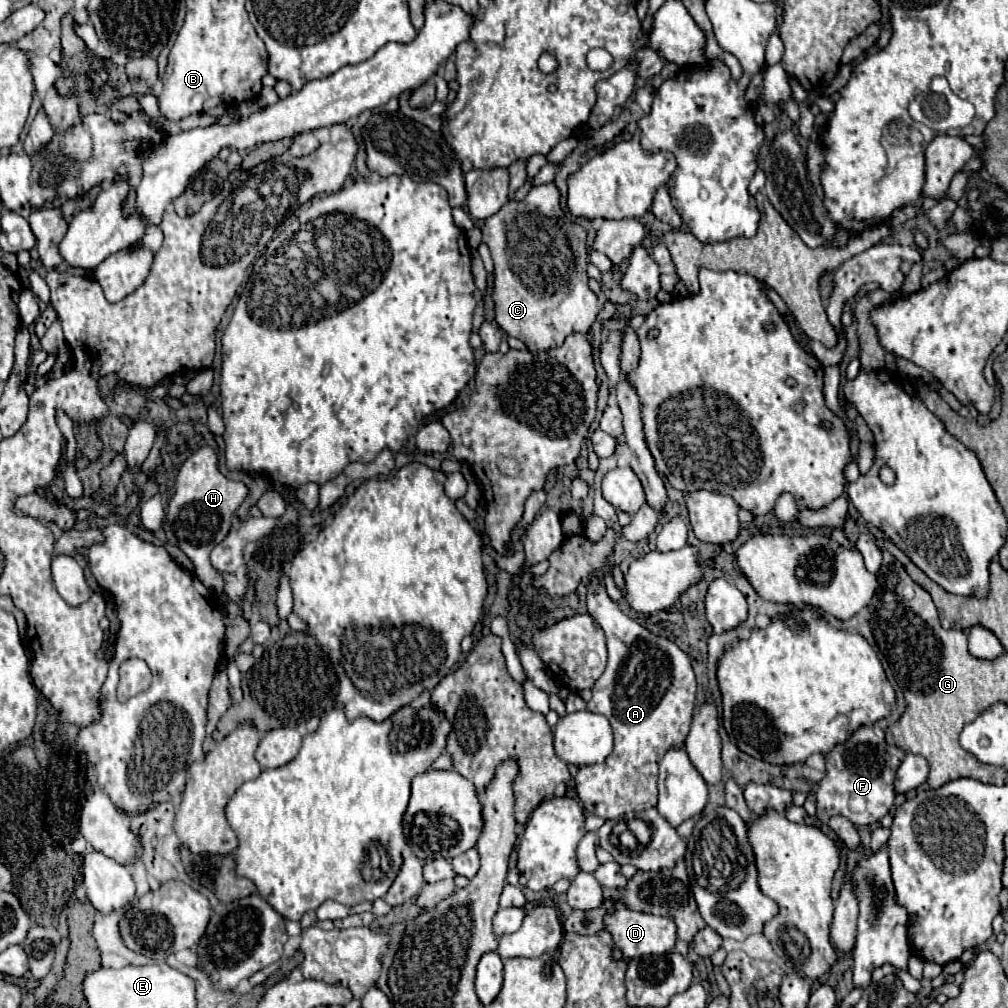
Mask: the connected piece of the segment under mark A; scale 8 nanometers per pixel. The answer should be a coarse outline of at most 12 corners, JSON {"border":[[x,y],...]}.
{"border":[[587,581],[609,663],[591,709],[615,747],[575,791],[603,819],[657,805],[695,705],[687,653]]}

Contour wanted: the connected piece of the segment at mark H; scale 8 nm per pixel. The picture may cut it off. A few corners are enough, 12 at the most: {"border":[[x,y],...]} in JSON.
{"border":[[213,447],[179,469],[163,529],[203,585],[223,581],[209,553],[249,495]]}

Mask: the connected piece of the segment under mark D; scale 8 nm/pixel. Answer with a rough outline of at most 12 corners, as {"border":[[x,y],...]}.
{"border":[[605,899],[605,931],[625,959],[673,951],[669,917]]}

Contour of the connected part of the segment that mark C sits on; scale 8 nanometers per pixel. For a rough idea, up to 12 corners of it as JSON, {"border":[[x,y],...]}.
{"border":[[555,183],[481,225],[495,321],[531,353],[587,333],[587,231]]}

